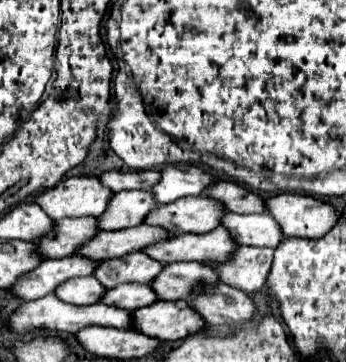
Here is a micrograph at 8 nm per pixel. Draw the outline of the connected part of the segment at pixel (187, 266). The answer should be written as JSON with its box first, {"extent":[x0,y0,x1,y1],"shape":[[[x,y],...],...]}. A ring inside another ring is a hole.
{"extent":[150,262,218,300],"shape":[[[172,262],[164,264],[160,274],[152,280],[150,288],[156,292],[158,298],[184,300],[190,296],[188,292],[202,280],[218,282],[218,276],[214,276],[214,270],[198,262]]]}

